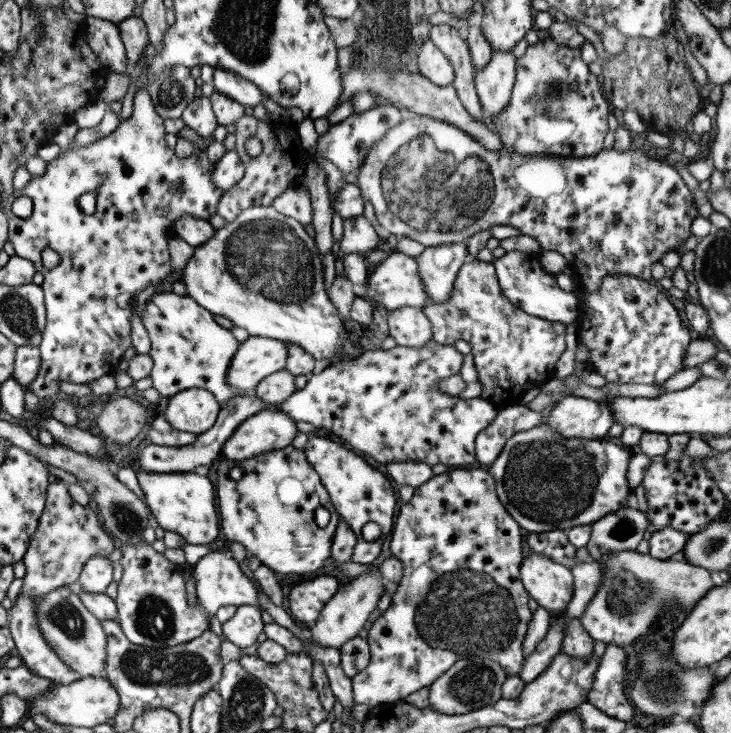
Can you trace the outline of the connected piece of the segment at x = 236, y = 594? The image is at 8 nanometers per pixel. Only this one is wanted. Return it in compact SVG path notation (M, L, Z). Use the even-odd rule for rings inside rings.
M209 551L204 556L201 556L196 564L192 564L191 568L192 576L195 579L196 600L198 600L198 604L200 604L200 607L206 614L208 621L207 629L209 629L209 618L222 606L238 607L241 605L253 605L264 614L264 611L257 605L255 598L257 593L255 593L253 583L251 583L243 571L239 569L239 565L229 554Z

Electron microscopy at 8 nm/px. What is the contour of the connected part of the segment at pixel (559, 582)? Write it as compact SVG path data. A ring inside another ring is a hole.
M525 552L519 565L519 580L539 607L553 612L566 607L573 592L570 569L544 555Z

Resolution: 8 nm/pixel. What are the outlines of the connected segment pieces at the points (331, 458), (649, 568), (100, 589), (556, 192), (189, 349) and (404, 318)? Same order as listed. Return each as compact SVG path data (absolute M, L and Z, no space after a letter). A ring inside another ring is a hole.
M308 436L302 452L318 475L321 485L328 493L331 504L337 511L339 518L345 521L345 524L357 538L351 552L351 562L369 565L379 556L381 545L392 531L393 519L396 514L395 488L392 482L381 468L333 439ZM367 522L375 522L380 528L379 537L376 540L371 540L371 542L366 542L361 536L361 528Z
M617 552L597 560L604 569L595 594L581 613L580 623L592 640L627 646L645 634L668 606L689 612L714 587L709 571L685 560L657 560L639 552Z
M91 556L83 563L77 584L88 593L103 593L111 582L111 562L103 556Z
M427 117L405 120L393 128L389 127L383 136L378 138L366 152L364 161L355 172L357 174L357 185L363 200L368 200L373 206L375 219L380 224L385 235L391 234L396 237L405 237L419 242L424 247L439 246L453 242L465 241L468 236L481 232L490 226L501 225L516 228L521 235L534 238L541 250L552 250L558 252L566 260L567 266L572 270L573 277L580 282L579 301L584 299L586 294L596 291L599 288L601 279L605 275L627 275L639 280L652 281L649 270L651 264L660 262L660 258L666 253L677 251L677 248L690 235L689 226L695 217L699 217L692 194L683 183L681 177L671 164L657 161L647 155L646 149L615 151L614 149L602 149L594 155L577 158L561 158L555 155L516 155L508 154L503 148L498 151L487 150L480 142L470 137L456 126L435 122Z
M171 290L153 293L143 308L140 320L148 334L152 360L149 373L151 386L160 395L173 395L188 388L208 390L219 404L225 408L239 390L226 383L226 372L231 357L239 343L229 329L217 325L195 300L187 295L177 295Z
M403 306L389 310L386 320L388 336L397 346L419 348L432 339L429 319L419 308Z

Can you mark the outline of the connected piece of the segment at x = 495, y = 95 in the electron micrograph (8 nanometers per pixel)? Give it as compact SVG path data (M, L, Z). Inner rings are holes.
M492 52L483 68L473 72L473 87L481 110L488 118L499 114L509 102L516 58L509 52Z

